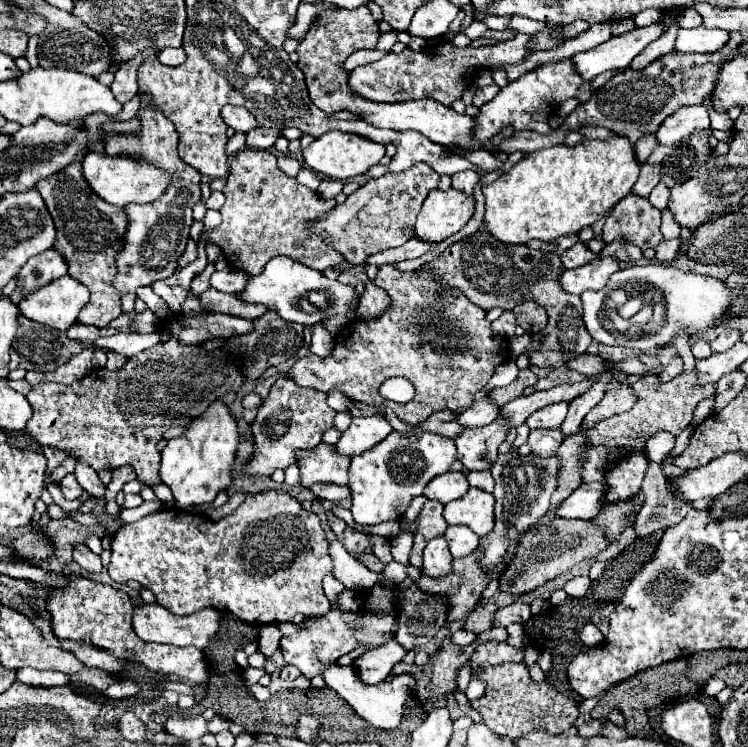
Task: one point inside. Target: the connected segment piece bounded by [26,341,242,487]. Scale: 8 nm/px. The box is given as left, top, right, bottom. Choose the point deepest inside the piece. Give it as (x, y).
(108, 419)

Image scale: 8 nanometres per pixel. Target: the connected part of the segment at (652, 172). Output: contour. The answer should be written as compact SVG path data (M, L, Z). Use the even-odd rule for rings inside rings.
M644 163L644 165L640 167L640 177L638 177L638 181L634 183L632 191L634 191L634 193L638 193L640 197L648 197L648 195L650 195L650 191L658 185L658 181L660 181L658 165Z

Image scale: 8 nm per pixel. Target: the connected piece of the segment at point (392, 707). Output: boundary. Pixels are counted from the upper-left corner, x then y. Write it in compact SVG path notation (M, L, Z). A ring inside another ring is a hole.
M330 665L322 671L324 681L330 689L334 689L362 719L366 719L370 725L374 725L376 729L384 729L384 731L392 731L400 725L402 717L404 717L404 709L406 709L406 699L410 695L410 691L416 687L416 679L412 673L404 673L404 675L396 675L390 683L378 683L378 685L366 685L362 681L358 681L354 669L348 667L340 667L340 665Z

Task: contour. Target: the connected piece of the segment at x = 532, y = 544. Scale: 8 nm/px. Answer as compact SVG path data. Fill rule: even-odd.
M552 519L548 523L542 523L534 533L530 531L526 533L526 537L520 539L518 555L498 577L500 589L506 593L530 593L552 577L570 571L572 565L588 557L596 557L602 549L606 549L606 545L608 541L602 537L602 529L598 529L598 525L590 525L590 521Z

